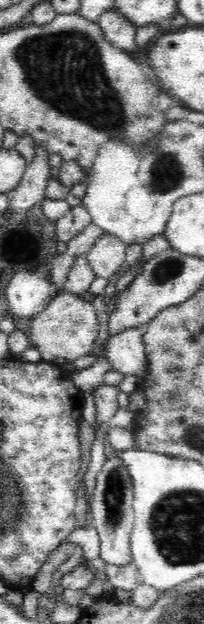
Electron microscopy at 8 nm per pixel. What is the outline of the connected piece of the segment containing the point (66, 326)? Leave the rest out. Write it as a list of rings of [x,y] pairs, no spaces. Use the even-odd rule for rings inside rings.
[[[63,290],[58,293],[44,309],[34,316],[33,324],[29,329],[32,349],[46,362],[54,362],[60,356],[67,361],[74,361],[81,356],[90,354],[94,346],[94,340],[100,332],[100,324],[96,316],[96,308],[91,301],[86,301],[80,295],[66,293]]]

